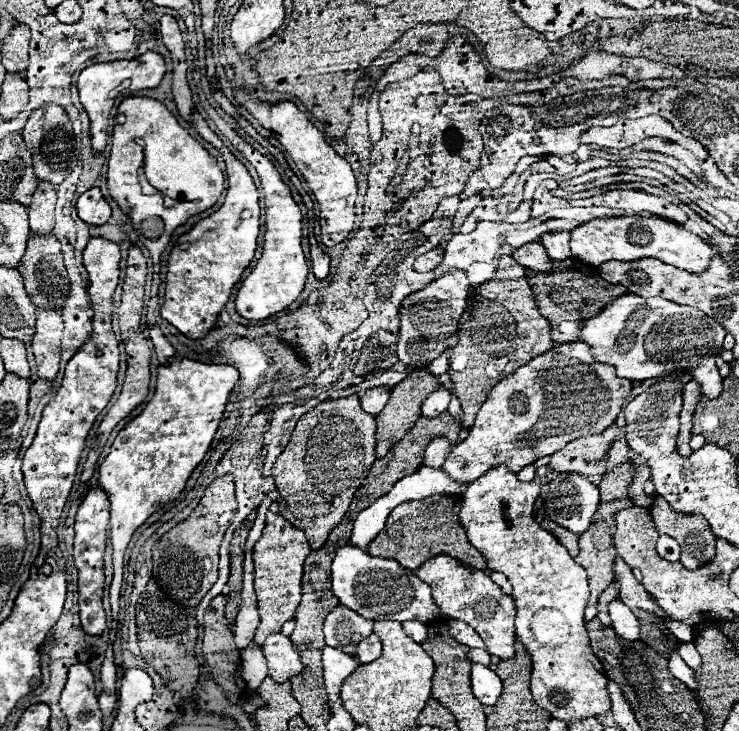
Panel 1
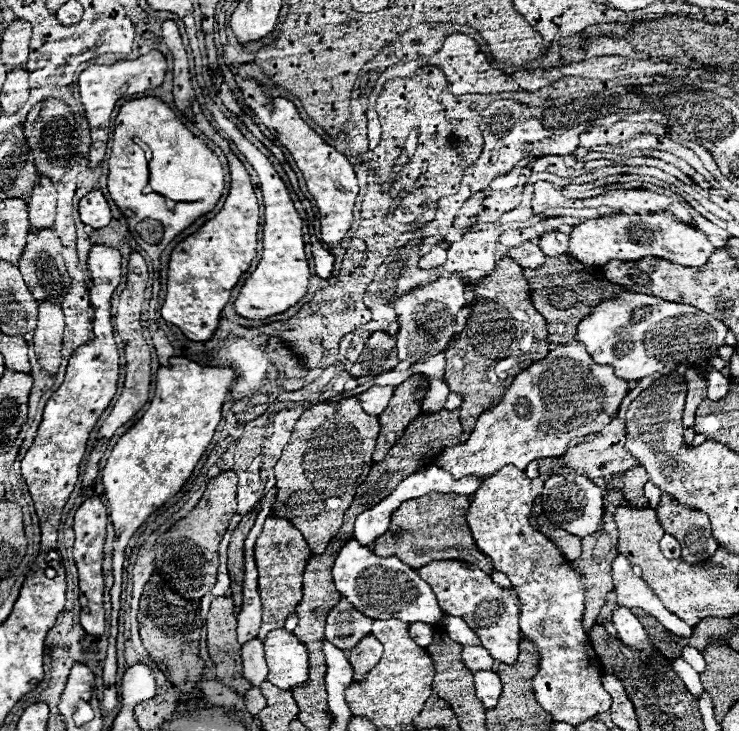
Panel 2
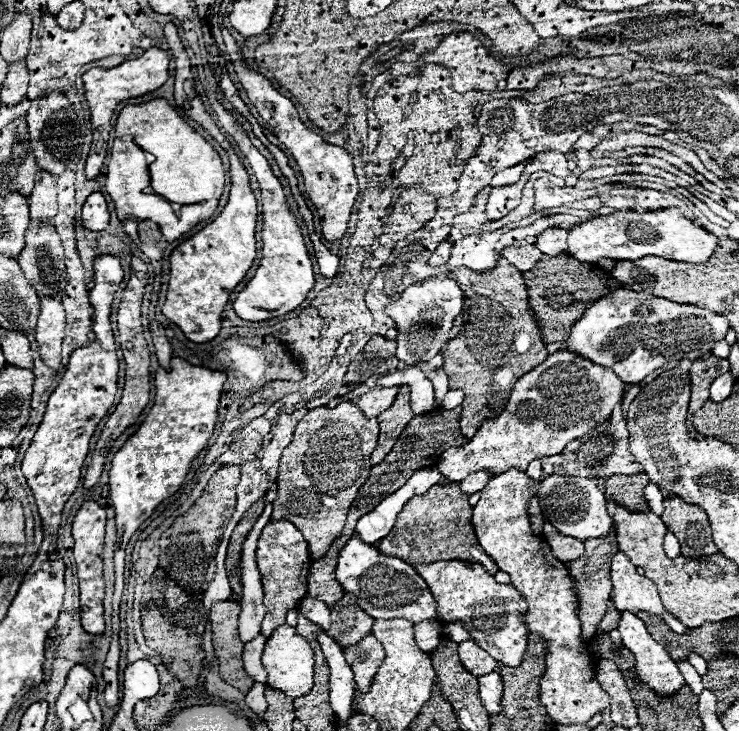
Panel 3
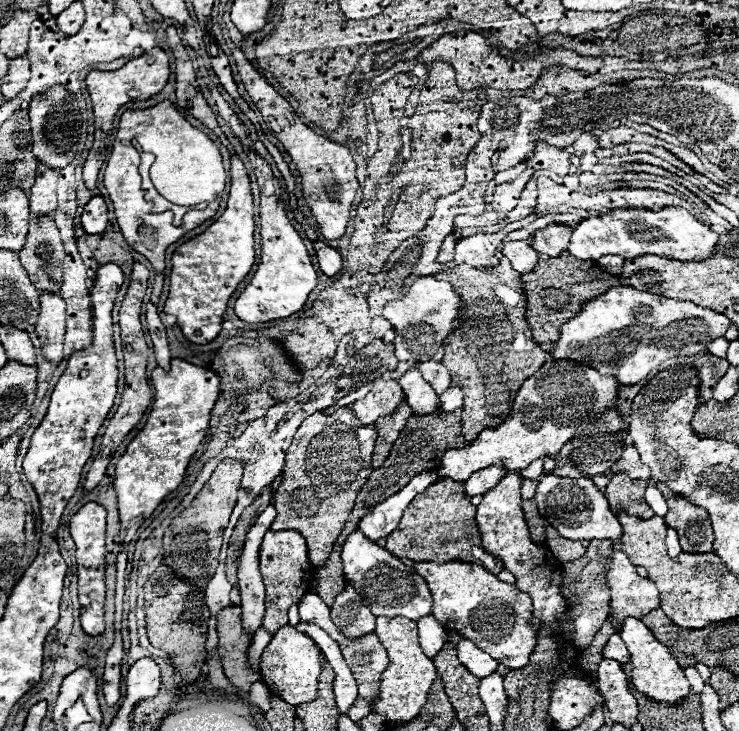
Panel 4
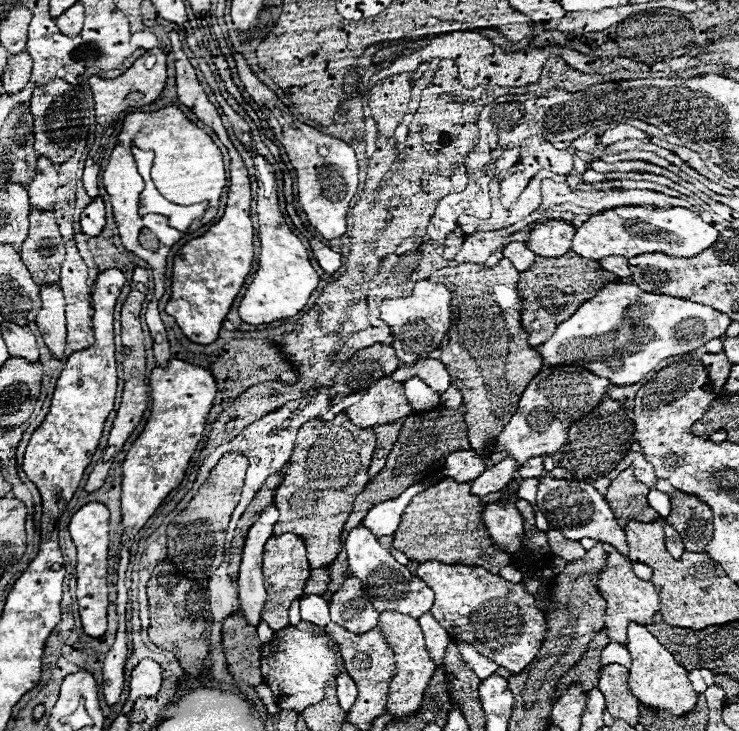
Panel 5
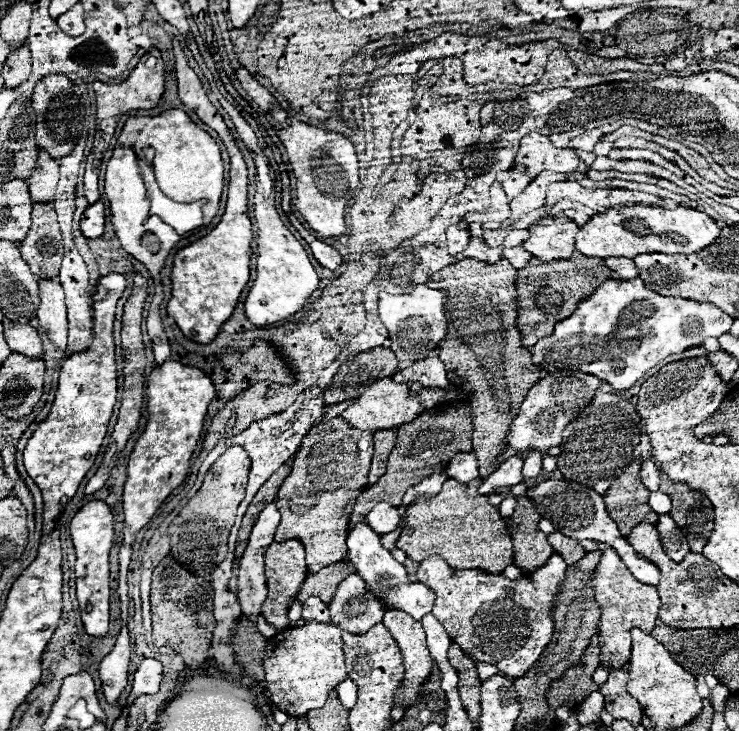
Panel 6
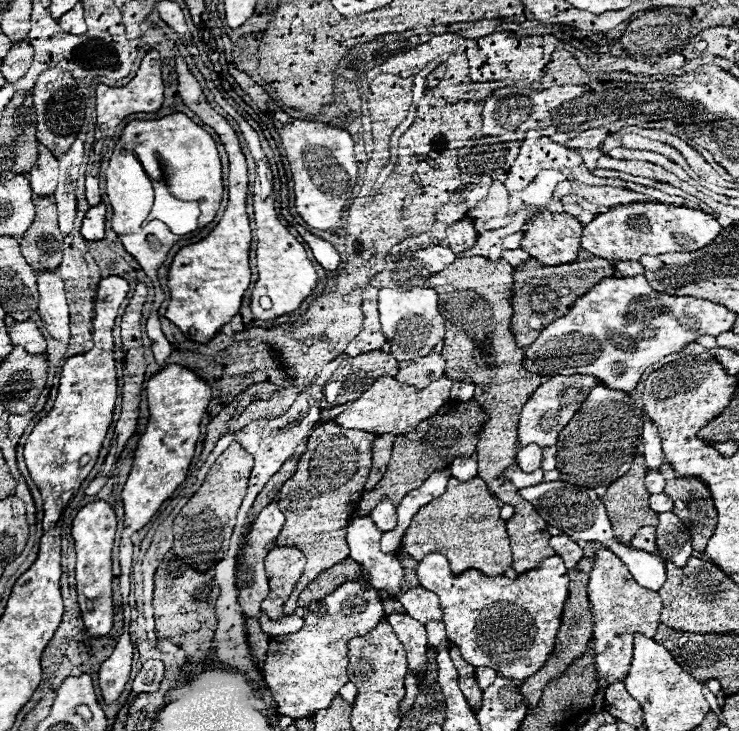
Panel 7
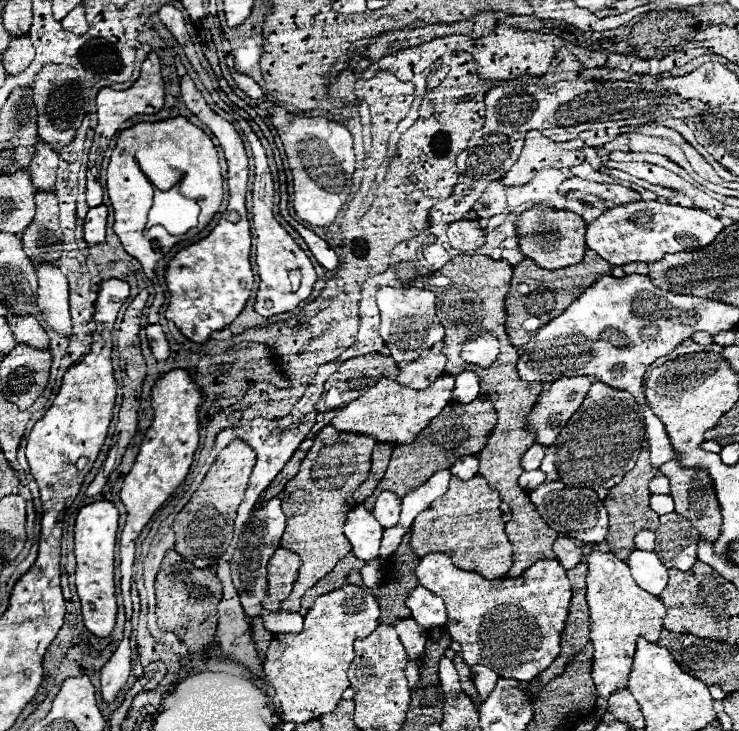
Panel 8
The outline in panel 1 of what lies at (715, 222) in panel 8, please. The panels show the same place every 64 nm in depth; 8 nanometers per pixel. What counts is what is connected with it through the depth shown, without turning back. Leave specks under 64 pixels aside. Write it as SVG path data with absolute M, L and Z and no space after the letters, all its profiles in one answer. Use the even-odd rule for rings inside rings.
M618 216L618 218L596 218L580 224L572 230L570 240L572 256L584 264L600 266L610 260L632 262L642 258L656 258L670 266L678 266L686 272L704 272L712 260L712 248L696 234L680 228L674 222L662 218L642 218L642 216ZM586 242L590 248L586 248Z

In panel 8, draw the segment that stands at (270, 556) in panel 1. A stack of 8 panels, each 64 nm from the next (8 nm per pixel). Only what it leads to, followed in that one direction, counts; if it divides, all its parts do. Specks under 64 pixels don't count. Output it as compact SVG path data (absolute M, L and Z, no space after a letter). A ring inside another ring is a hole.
M278 548L268 562L268 594L262 600L262 606L270 612L278 612L280 604L290 596L294 580L298 578L300 556L292 550Z

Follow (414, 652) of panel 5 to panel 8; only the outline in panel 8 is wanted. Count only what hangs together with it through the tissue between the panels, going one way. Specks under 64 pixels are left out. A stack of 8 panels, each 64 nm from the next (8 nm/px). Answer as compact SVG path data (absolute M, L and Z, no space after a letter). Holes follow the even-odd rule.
M402 618L394 622L394 628L408 652L410 660L420 660L422 652L424 652L424 644L428 640L428 632L424 626L416 624L412 618Z

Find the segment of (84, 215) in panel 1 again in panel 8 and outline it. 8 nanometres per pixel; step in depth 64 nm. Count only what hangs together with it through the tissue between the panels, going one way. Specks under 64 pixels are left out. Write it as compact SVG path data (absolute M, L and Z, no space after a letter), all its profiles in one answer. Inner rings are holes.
M100 204L96 208L90 208L90 212L86 214L84 240L88 244L104 242L104 238L106 238L106 216L108 216L108 208L104 204Z

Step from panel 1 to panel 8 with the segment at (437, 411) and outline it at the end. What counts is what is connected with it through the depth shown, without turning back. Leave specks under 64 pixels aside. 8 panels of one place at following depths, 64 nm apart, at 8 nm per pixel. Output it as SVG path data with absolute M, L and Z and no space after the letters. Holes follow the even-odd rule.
M428 352L420 360L414 360L406 368L402 368L400 374L396 376L396 382L408 388L414 388L414 390L424 390L438 376L444 374L444 364L446 364L444 354Z

